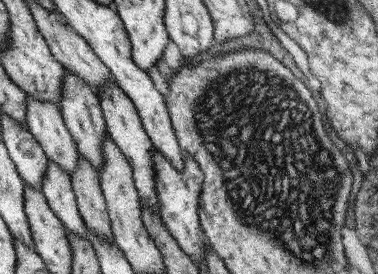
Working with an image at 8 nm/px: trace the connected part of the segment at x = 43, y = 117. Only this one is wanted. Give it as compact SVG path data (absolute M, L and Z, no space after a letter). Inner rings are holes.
M25 97L25 102L25 126L47 158L58 163L70 176L77 163L78 153L58 105L34 97Z

